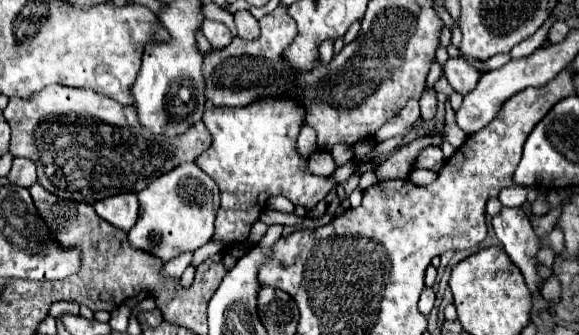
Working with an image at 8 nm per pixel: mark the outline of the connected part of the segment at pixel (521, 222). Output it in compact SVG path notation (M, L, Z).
M506 208L492 218L492 228L502 242L506 254L520 268L530 290L538 290L542 280L536 274L536 252L540 250L538 236L534 234L522 208Z

